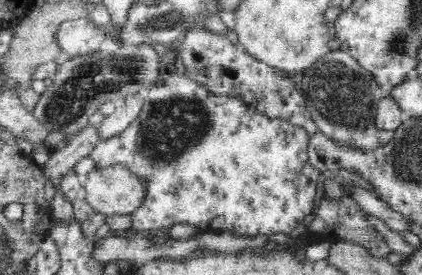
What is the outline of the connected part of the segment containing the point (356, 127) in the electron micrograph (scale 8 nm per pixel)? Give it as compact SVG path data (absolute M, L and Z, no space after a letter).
M340 49L331 50L305 70L300 87L312 120L330 142L366 154L392 141L392 133L377 125L377 107L384 96L381 87L368 71Z

